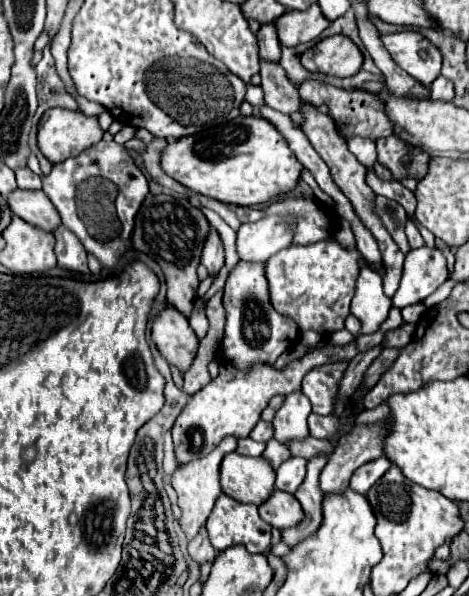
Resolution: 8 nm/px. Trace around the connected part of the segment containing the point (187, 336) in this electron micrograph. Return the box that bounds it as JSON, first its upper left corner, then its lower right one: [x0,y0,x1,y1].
[152,307,200,373]

